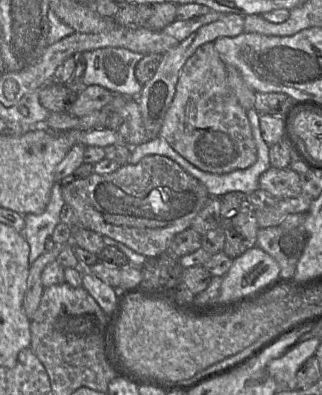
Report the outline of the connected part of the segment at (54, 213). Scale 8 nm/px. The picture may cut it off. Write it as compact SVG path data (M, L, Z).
M60 182L53 185L50 201L42 214L24 215L25 228L21 234L30 247L30 265L44 253L46 239L52 236L55 227L61 222L60 212L65 204L62 189L63 185Z

